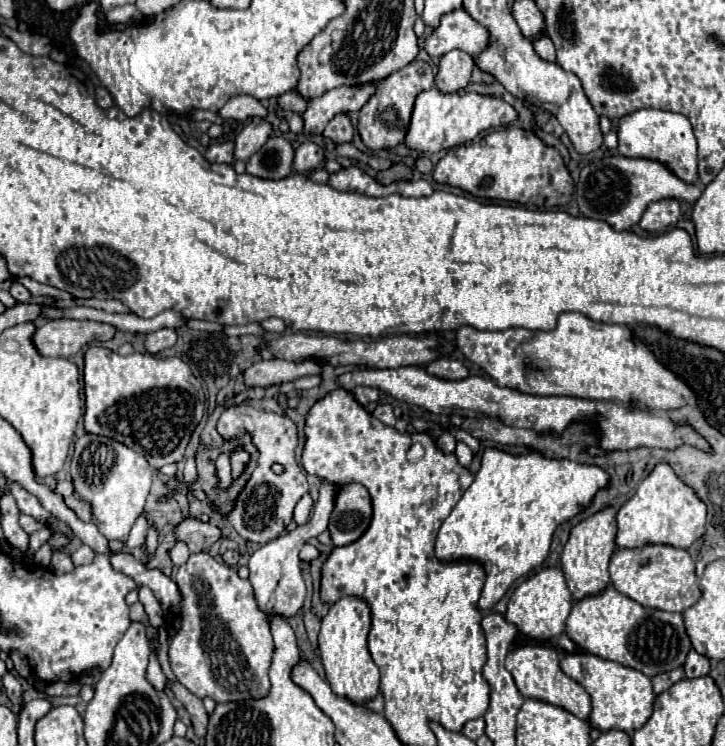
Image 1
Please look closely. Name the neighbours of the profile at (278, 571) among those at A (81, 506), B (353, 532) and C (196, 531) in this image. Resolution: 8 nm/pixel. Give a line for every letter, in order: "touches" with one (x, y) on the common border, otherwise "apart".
A: apart
B: touches (333, 506)
C: apart

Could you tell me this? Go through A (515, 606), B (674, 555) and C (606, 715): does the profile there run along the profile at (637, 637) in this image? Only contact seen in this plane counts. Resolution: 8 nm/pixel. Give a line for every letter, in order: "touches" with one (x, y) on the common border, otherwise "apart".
A: touches (567, 617)
B: touches (640, 603)
C: touches (617, 662)

